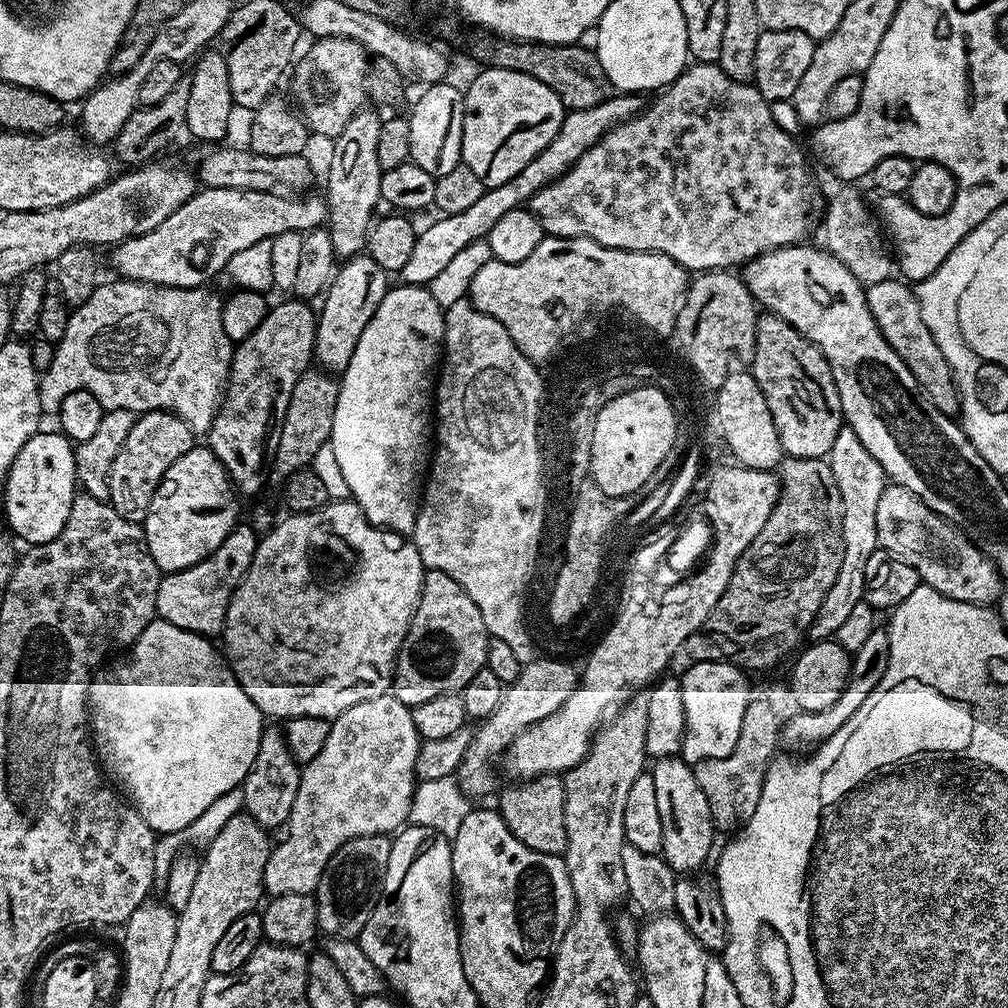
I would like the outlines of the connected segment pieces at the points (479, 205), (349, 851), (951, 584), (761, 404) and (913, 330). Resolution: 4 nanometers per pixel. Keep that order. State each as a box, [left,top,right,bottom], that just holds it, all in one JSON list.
[[398,94,642,286],[314,835,392,940],[876,483,1002,606],[714,371,786,472],[866,278,960,418]]

